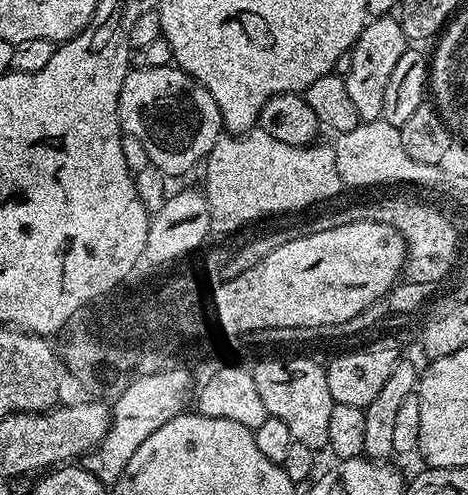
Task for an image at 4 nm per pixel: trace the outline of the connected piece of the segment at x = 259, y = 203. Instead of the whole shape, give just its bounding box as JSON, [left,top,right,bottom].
[203,129,343,234]

